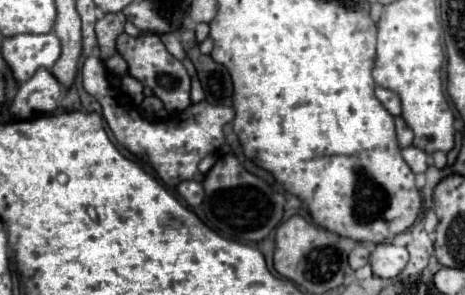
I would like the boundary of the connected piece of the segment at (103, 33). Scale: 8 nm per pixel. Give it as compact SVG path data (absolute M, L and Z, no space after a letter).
M108 13L102 19L98 19L96 37L98 37L102 59L108 59L108 57L112 57L118 51L116 49L116 39L122 33L124 33L124 23L122 23L122 19L118 15Z

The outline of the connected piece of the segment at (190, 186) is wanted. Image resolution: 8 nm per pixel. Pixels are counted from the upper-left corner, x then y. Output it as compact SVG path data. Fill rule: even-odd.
M182 181L178 185L178 193L184 197L184 201L190 205L190 207L196 207L204 201L204 189L198 181Z

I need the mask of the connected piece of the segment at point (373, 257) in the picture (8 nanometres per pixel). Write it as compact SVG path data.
M380 243L370 253L370 265L374 269L374 275L382 279L396 277L408 263L408 251L406 247L394 245L394 243Z

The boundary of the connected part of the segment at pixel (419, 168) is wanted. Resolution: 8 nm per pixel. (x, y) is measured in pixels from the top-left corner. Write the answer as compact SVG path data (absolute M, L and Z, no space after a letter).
M406 147L406 149L402 149L402 157L404 157L404 161L408 163L408 167L418 175L418 173L424 173L426 169L428 169L428 165L430 165L430 159L428 159L428 155L422 151L422 149L418 149L418 147Z

